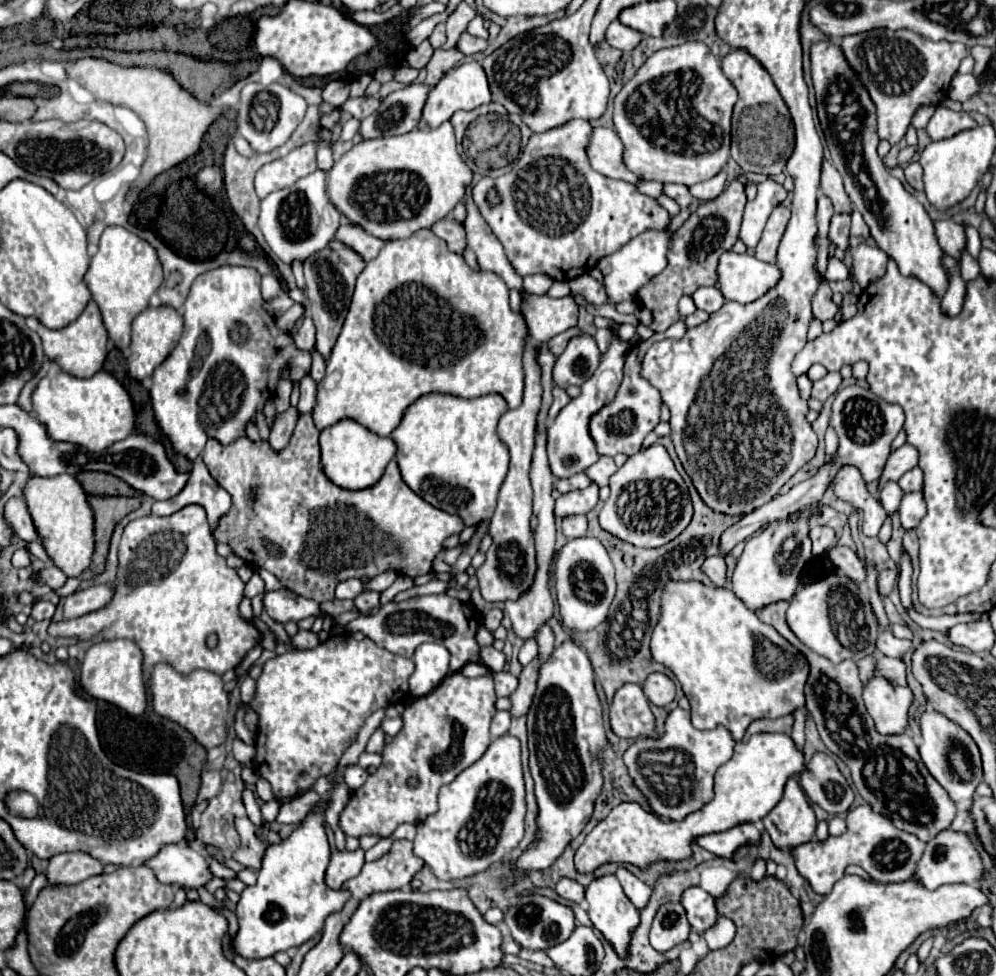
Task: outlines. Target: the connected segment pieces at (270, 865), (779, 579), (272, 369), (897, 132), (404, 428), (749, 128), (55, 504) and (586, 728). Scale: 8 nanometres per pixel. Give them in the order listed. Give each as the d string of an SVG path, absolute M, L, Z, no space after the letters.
M328 797L320 799L286 839L268 845L264 851L256 885L250 885L240 893L236 909L240 931L234 939L238 955L246 959L266 959L278 951L300 947L320 933L326 917L334 911L342 911L344 903L350 899L350 891L330 889L324 883L326 867L330 863L330 843L324 831L326 807Z
M790 515L788 519L772 521L760 535L746 541L746 547L738 559L736 571L732 575L732 591L750 607L762 609L776 601L788 601L798 585L802 567L812 559L810 553L810 525L808 517Z
M230 265L202 273L194 281L184 303L182 337L170 357L152 375L150 401L154 419L160 431L170 439L172 449L190 461L202 453L208 437L216 437L220 443L228 445L246 435L246 421L252 421L266 399L274 395L278 377L284 371L292 381L300 381L310 371L310 353L298 351L292 337L286 331L280 331L274 325L274 317L262 309L264 299L260 295L260 279L260 273L254 269Z
M872 29L850 35L842 39L842 49L876 105L880 139L886 139L892 145L904 137L918 107L936 105L946 99L950 81L958 71L960 61L968 55L968 49L962 43L928 41L906 29Z
M430 393L416 399L402 415L402 423L390 433L398 447L396 461L406 485L436 509L458 515L466 527L490 519L498 503L498 491L508 471L506 445L496 435L498 419L508 411L504 397L492 393L476 399L462 399L446 393Z
M732 49L722 59L722 71L740 95L732 117L732 159L744 171L764 175L782 173L786 159L794 151L794 123L770 73L746 49Z
M66 473L56 477L28 477L24 499L42 547L46 549L52 563L68 577L78 577L82 571L86 571L94 553L94 515L76 477Z
M574 639L560 643L540 667L538 689L528 711L528 749L530 771L538 799L538 839L516 861L518 871L548 869L566 845L588 823L594 801L602 791L600 751L606 745L602 709L594 689L594 671L584 647Z

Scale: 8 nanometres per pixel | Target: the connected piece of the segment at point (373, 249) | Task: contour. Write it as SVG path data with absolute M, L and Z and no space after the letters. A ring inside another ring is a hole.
M346 223L340 225L340 229L336 231L336 237L340 243L346 243L346 247L350 247L354 253L358 253L366 263L370 259L374 259L380 251L380 247L386 243L374 235L368 235L364 233L364 229L360 227L350 227Z

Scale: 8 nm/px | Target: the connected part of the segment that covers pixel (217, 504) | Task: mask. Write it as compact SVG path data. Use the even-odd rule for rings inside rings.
M202 457L194 461L194 469L190 473L190 479L182 493L168 501L154 501L152 515L172 515L180 511L186 505L202 505L210 523L210 531L218 527L218 521L222 515L226 515L232 507L230 495L216 483L216 479L208 473L208 467L204 465Z

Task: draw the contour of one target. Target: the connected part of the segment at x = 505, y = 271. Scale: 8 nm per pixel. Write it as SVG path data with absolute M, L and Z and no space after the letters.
M468 195L464 199L466 205L466 219L464 219L464 231L466 231L466 243L476 253L478 265L484 271L498 273L508 289L522 289L522 277L512 269L504 255L504 247L498 243L494 233L490 231L488 223L482 219L474 199Z

